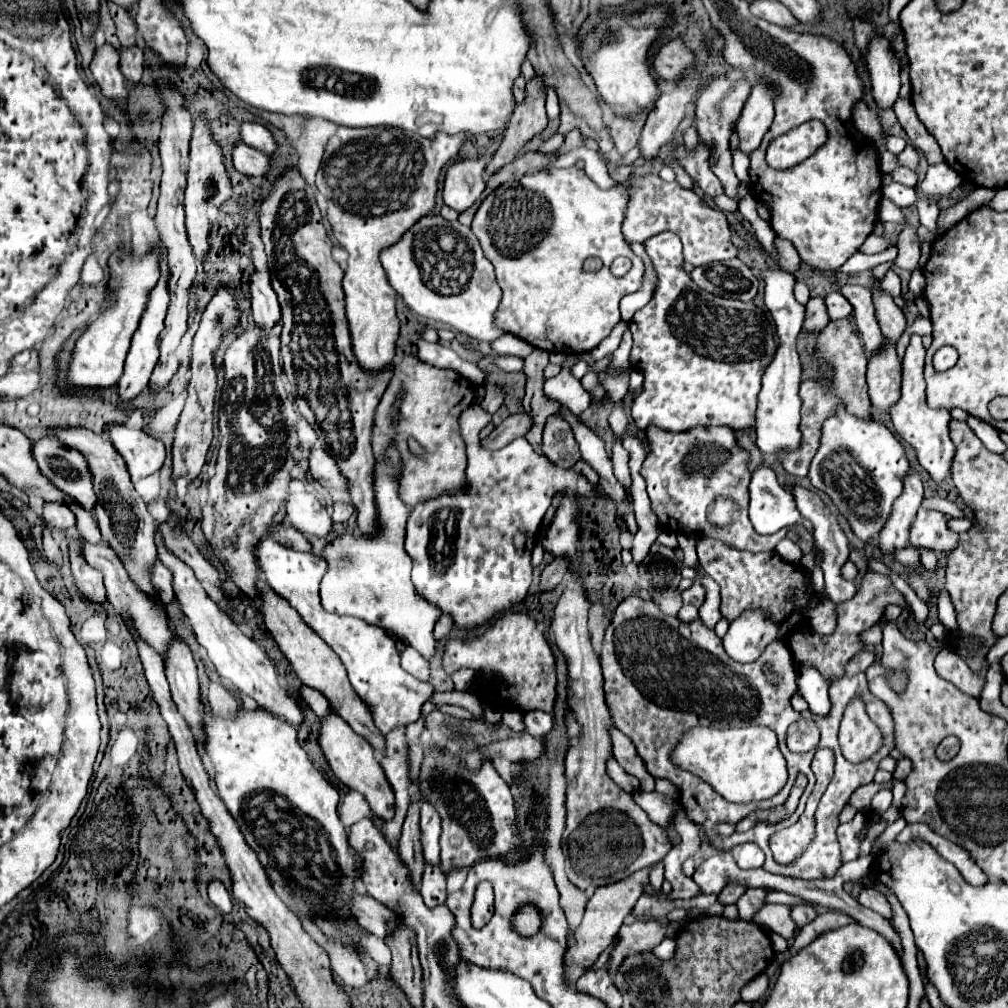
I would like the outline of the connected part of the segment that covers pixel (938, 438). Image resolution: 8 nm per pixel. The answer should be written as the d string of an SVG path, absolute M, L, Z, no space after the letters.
M918 334L910 336L910 344L906 348L904 360L902 360L902 390L900 398L894 406L890 406L890 418L896 428L896 432L916 450L918 462L932 479L942 482L949 476L952 456L954 456L954 444L948 436L948 422L950 422L950 412L948 410L934 410L926 402L926 382L924 382L924 346Z

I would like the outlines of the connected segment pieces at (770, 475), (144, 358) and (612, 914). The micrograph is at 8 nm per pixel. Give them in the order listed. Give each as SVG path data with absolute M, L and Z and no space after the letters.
M760 464L750 482L750 522L758 534L774 534L784 526L804 524L794 496L782 488L770 466Z
M162 260L160 268L162 268L162 278L158 280L158 284L154 286L154 290L150 292L148 306L144 310L144 316L140 320L138 330L134 332L132 346L130 346L128 356L126 356L126 362L124 362L124 374L122 374L120 382L118 382L118 396L120 396L120 402L122 404L130 404L148 386L152 368L156 366L156 360L158 360L158 342L156 340L158 340L158 334L162 330L162 322L164 322L164 316L166 316L166 308L168 308L168 290L166 290L168 266L166 266L166 260Z
M654 866L642 868L642 870L630 874L628 878L624 878L620 882L614 882L614 884L608 884L608 886L600 886L600 888L594 890L594 894L590 896L590 900L586 904L586 912L584 912L584 918L582 918L580 926L572 932L574 946L566 950L564 978L566 978L566 982L570 986L574 986L574 982L582 976L582 970L586 970L586 966L592 966L598 960L598 956L612 944L612 940L618 934L624 918L632 912L636 900L644 894L644 888L650 884L648 876L650 876L652 868Z

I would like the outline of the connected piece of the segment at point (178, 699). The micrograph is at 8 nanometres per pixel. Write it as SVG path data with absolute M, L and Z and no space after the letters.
M178 636L178 642L170 646L170 658L166 658L166 678L170 682L172 698L178 706L178 710L184 714L186 722L190 724L194 736L198 754L202 760L206 758L204 752L204 734L202 734L202 718L200 718L200 690L198 690L198 678L196 678L196 662L192 658L192 652L188 644Z

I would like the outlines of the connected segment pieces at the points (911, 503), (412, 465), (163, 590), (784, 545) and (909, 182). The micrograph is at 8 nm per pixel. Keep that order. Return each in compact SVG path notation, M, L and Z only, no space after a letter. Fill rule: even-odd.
M910 468L902 492L904 494L900 494L892 506L888 522L880 530L880 548L884 554L892 554L896 548L908 546L908 528L916 516L918 506L924 500L924 488L916 470Z
M406 356L394 366L394 374L386 386L386 392L376 408L374 418L374 432L372 432L372 446L374 456L380 458L386 450L386 442L390 438L396 440L398 450L404 460L404 470L400 478L400 498L416 506L418 502L424 502L442 490L460 488L464 484L464 468L466 468L466 446L458 430L458 416L464 408L468 408L474 400L476 386L466 380L464 376L456 374L454 370L436 368L430 366L416 356ZM404 390L402 406L400 406L400 418L392 420L390 406L394 402L394 396ZM380 412L384 412L380 416ZM408 438L418 440L426 452L422 456L416 456L408 448Z
M156 562L154 572L152 572L152 582L154 582L154 588L158 590L158 594L160 594L164 604L176 602L172 574L170 574L170 570L166 570L166 566L162 566L162 562Z
M790 538L780 540L780 542L776 544L776 552L782 556L783 560L792 562L792 564L800 562L800 558L802 558L802 550L800 550L798 542L794 542L794 540L790 540Z
M900 166L900 168L894 170L890 176L894 178L894 182L900 182L900 184L904 184L904 186L916 186L916 178L918 178L916 172L910 170L910 168L906 168L906 166Z

